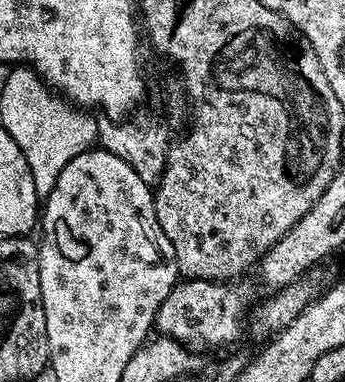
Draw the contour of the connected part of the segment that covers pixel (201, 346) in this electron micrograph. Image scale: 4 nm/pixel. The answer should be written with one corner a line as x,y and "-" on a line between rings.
189,278
177,281
170,296
162,300
162,308
158,308
155,329
163,337
173,338
196,352
228,346
239,340
240,333
245,333
245,319
249,317
255,294
255,288
247,286
244,280

